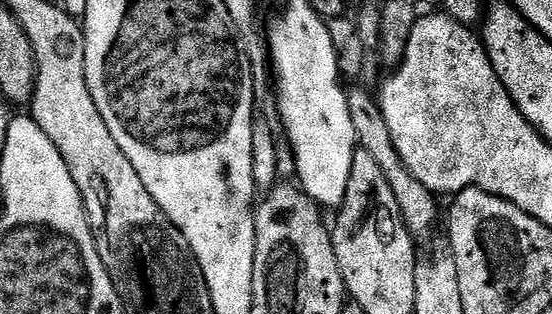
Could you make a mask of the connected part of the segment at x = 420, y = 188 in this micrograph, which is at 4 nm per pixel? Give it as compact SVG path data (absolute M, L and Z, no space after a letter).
M350 86L346 90L347 109L351 109L351 125L355 125L355 133L360 150L371 153L375 157L379 169L383 169L383 177L387 177L387 185L391 185L391 193L395 193L395 201L399 201L399 213L405 222L405 228L411 232L414 240L429 239L437 227L438 196L423 185L423 181L415 181L415 177L403 165L395 145L391 141L391 131L387 129L387 121L381 112L380 102L369 91L361 87Z

